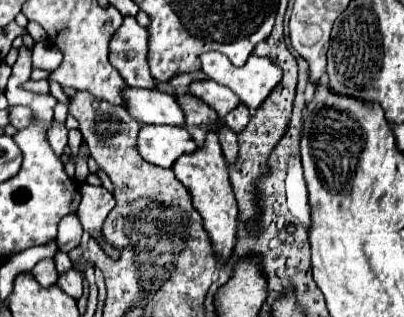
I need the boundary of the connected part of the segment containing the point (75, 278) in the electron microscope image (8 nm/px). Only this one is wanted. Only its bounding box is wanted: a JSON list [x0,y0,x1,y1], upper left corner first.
[57,268,83,300]

